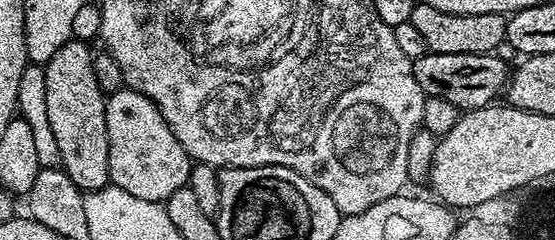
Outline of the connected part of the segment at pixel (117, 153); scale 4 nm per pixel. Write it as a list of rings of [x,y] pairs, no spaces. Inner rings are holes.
[[[129,88],[117,90],[106,99],[106,127],[108,128],[108,168],[110,182],[124,188],[131,196],[140,196],[140,200],[152,200],[165,203],[181,186],[190,180],[192,159],[186,150],[176,140],[172,128],[158,111],[157,104],[148,96]]]

